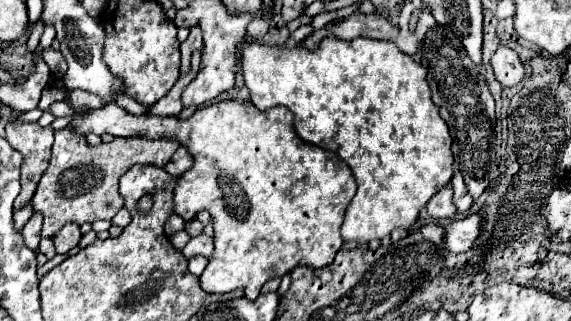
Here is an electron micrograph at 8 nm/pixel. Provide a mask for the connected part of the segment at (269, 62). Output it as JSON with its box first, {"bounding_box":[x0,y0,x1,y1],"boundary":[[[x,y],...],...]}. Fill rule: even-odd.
{"bounding_box":[242,38,454,242],"boundary":[[[324,38],[320,42],[320,46],[316,50],[306,50],[306,48],[270,48],[264,46],[260,42],[252,42],[248,46],[244,46],[242,52],[242,72],[244,72],[244,82],[250,90],[250,100],[256,108],[260,110],[268,110],[270,104],[284,104],[286,108],[290,108],[296,116],[296,134],[308,142],[308,144],[316,144],[324,150],[330,150],[334,154],[338,154],[354,172],[356,184],[358,184],[358,192],[352,198],[348,210],[346,210],[346,220],[342,224],[342,238],[344,242],[356,240],[356,242],[370,242],[370,240],[380,240],[390,236],[394,230],[410,230],[414,226],[414,222],[418,220],[420,210],[428,204],[428,200],[440,190],[446,188],[454,176],[452,164],[452,152],[450,152],[450,144],[452,144],[452,136],[448,132],[446,122],[440,116],[440,108],[430,100],[430,88],[426,84],[426,70],[408,54],[400,52],[398,46],[394,42],[382,42],[382,40],[370,40],[370,38],[356,38],[352,42],[344,42],[338,38]]]}

